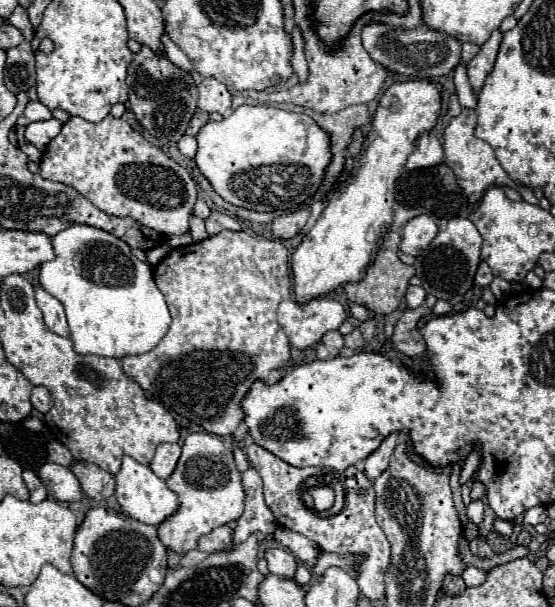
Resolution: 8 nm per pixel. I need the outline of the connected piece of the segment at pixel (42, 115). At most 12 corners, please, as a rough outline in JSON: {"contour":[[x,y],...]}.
{"contour":[[28,101],[18,125],[50,119],[52,113],[40,101]]}

